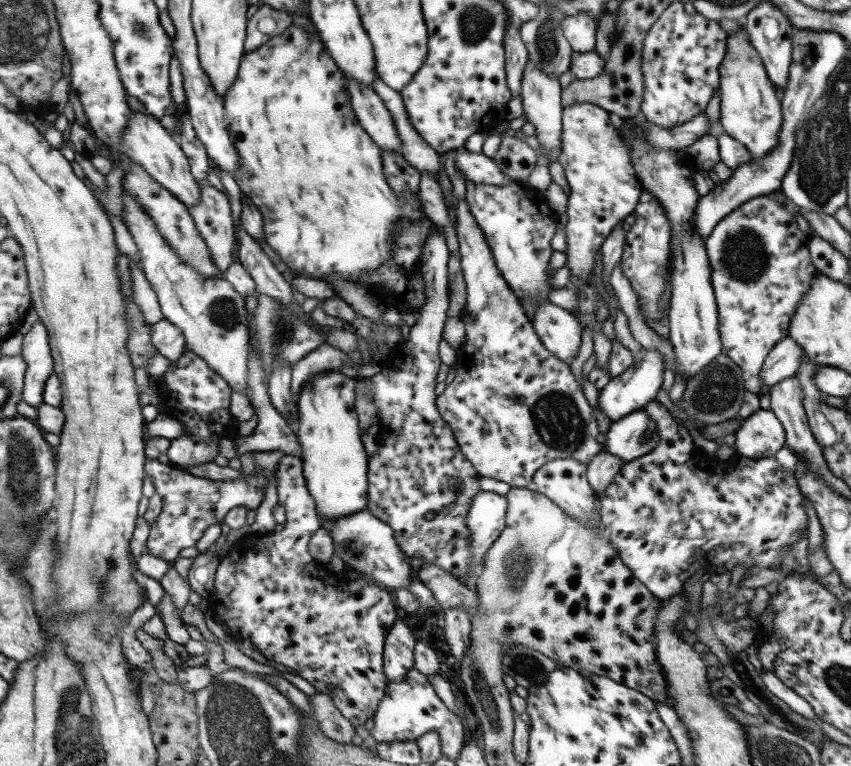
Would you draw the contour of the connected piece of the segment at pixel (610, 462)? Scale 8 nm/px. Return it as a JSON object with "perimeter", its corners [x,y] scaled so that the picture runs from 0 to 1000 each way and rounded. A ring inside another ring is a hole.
{"perimeter":[[[711,589],[702,593],[697,601],[689,606],[687,621],[691,627],[692,637],[694,637],[698,663],[702,668],[704,664],[704,648],[710,645],[713,634],[718,633],[723,619],[727,617],[727,612],[732,608],[733,606],[727,598],[718,595],[718,593],[713,593]]]}

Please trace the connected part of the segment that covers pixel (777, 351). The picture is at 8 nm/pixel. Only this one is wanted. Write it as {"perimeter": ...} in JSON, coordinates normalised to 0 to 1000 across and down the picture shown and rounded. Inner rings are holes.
{"perimeter":[[[927,439],[914,444],[898,467],[893,484],[893,501],[908,504],[921,493],[932,491],[945,460],[935,450]]]}

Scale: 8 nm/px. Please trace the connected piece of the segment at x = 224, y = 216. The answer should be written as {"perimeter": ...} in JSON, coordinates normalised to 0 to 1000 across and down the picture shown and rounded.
{"perimeter":[[[236,234],[234,239],[237,243],[237,260],[230,269],[221,272],[228,281],[234,305],[240,308],[251,341],[261,352],[259,360],[266,363],[266,352],[269,352],[275,341],[275,329],[278,328],[273,266],[269,257],[248,243],[242,234]]]}

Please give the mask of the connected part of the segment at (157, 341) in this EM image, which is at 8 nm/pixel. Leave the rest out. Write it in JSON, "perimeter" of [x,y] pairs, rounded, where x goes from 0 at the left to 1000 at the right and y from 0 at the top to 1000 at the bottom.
{"perimeter":[[[192,414],[184,415],[180,423],[179,445],[184,453],[184,461],[195,466],[201,474],[209,473],[221,452],[216,433]]]}

